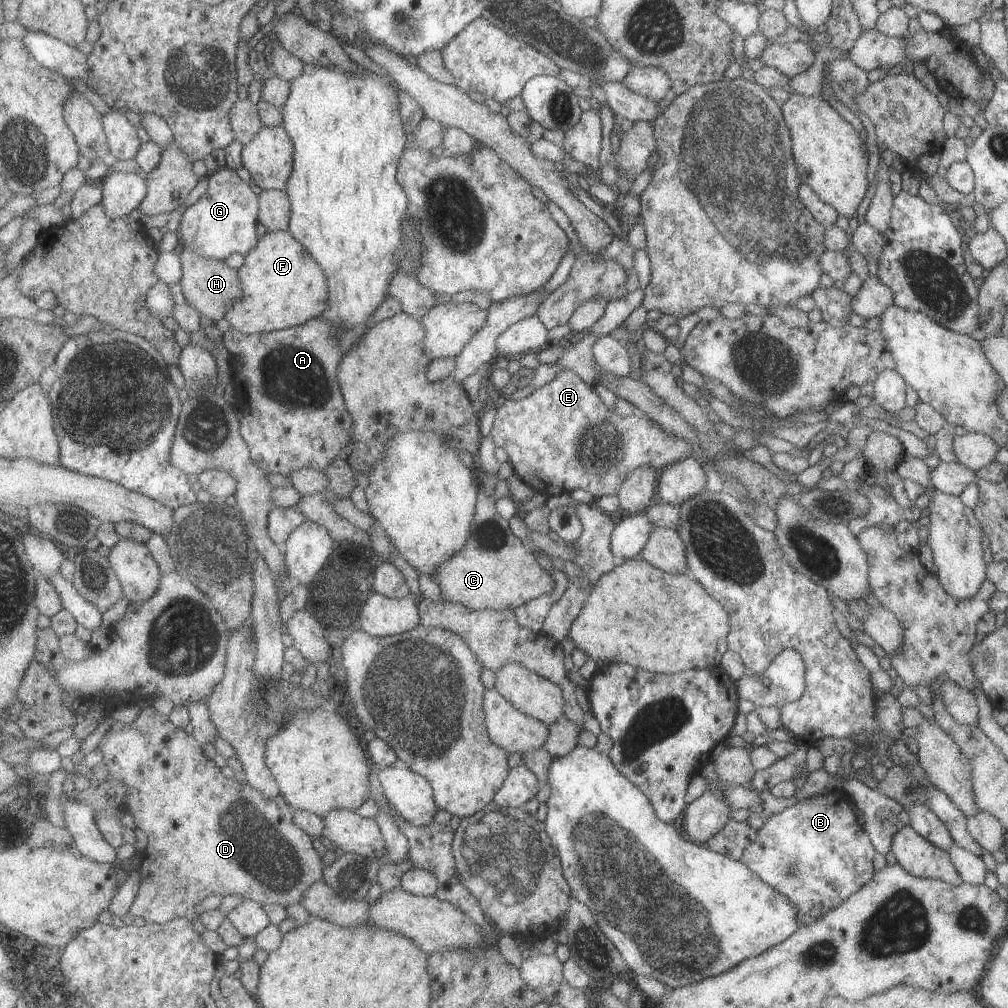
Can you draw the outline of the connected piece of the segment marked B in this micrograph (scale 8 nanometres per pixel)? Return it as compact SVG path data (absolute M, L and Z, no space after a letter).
M834 789L829 794L798 799L796 804L770 816L757 830L756 840L746 845L740 861L774 890L787 896L797 912L801 927L819 921L827 912L866 886L875 873L872 858L876 852L847 794L841 789Z

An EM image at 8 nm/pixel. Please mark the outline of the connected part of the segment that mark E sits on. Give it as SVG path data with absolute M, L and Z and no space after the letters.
M561 368L551 383L538 388L532 395L520 400L509 398L498 410L493 432L497 445L508 452L516 472L536 491L548 497L571 493L578 488L591 492L596 499L616 495L633 470L649 467L660 476L667 466L694 456L689 440L665 433L646 414L637 413L628 418L620 418L620 414L616 416L602 402L593 386L586 383L578 372L567 368Z

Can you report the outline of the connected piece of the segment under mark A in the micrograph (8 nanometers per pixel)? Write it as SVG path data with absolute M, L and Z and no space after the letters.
M318 317L306 324L271 333L246 335L232 327L225 333L224 341L227 347L230 348L230 352L234 354L234 366L236 366L236 370L238 370L238 386L244 386L242 392L246 392L245 396L242 395L237 398L237 406L244 414L241 419L243 424L243 435L245 439L249 441L254 460L258 463L258 466L260 466L261 469L265 469L266 472L288 476L304 468L326 471L338 460L340 452L342 452L346 446L349 447L349 444L352 442L355 431L355 418L353 412L347 405L345 392L343 391L343 386L339 377L340 367L346 355L345 350L339 343L340 331L341 329L338 329L337 326L330 321Z

